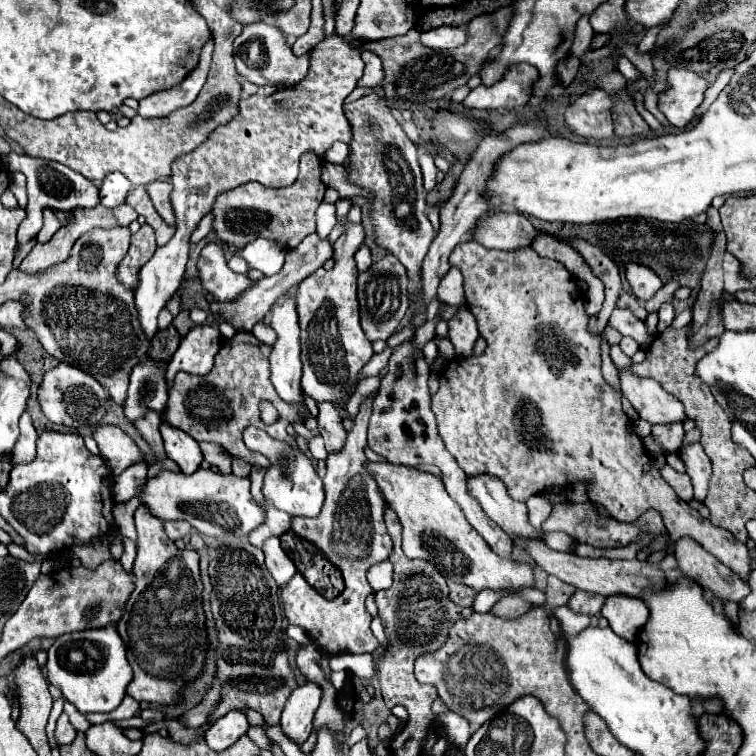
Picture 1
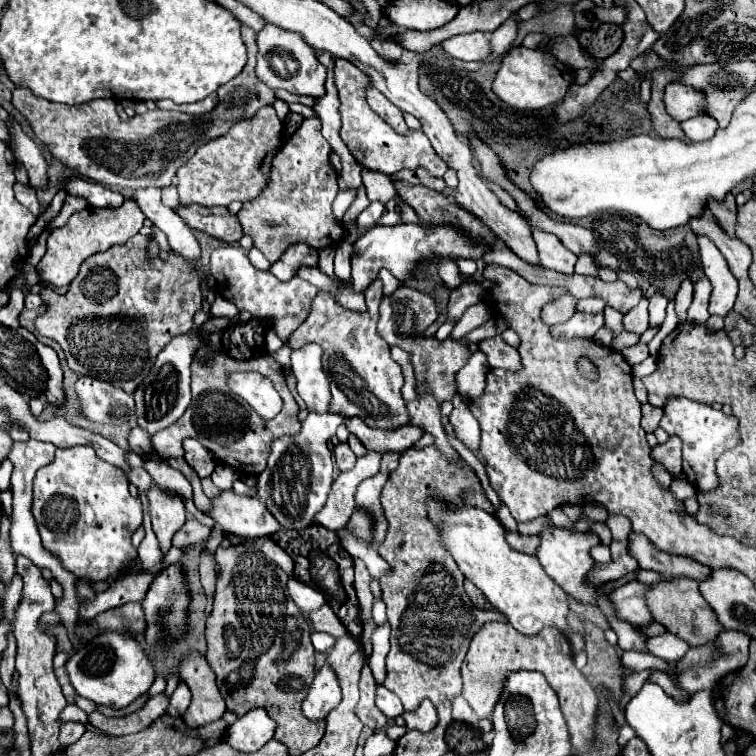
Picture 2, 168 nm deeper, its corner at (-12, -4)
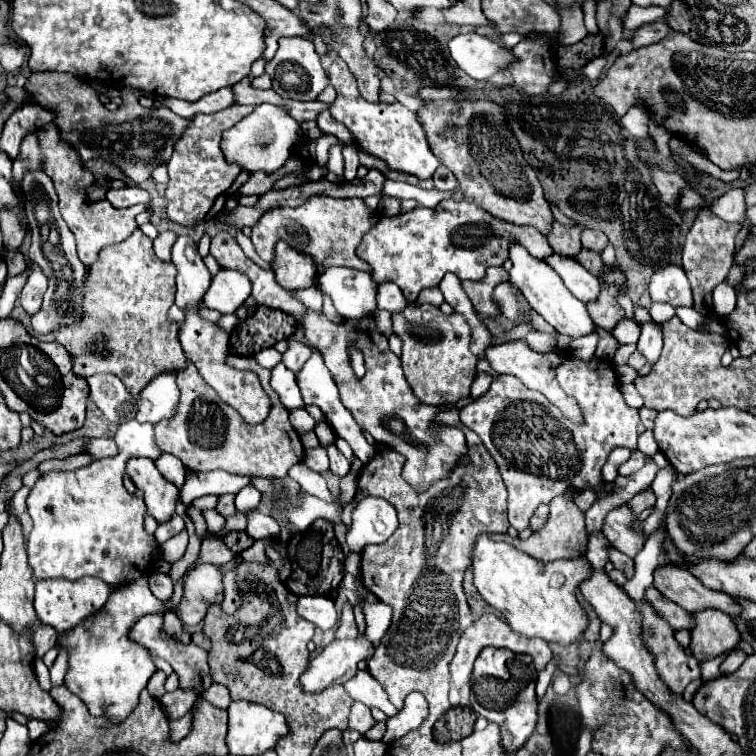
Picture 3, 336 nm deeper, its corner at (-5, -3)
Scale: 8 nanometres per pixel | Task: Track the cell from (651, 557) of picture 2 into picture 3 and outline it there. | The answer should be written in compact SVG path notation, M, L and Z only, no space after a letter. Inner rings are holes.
M659 564L653 574L655 582L653 586L671 602L679 604L687 612L697 612L705 608L717 608L723 610L733 618L737 614L737 606L733 606L733 600L725 592L711 590L703 586L689 570L673 566L673 564Z

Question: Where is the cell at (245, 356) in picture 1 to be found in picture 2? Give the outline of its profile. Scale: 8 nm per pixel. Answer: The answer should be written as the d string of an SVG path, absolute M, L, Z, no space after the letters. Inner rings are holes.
M216 351L206 361L194 359L194 363L192 363L192 403L178 423L152 435L152 445L160 459L184 457L182 441L192 437L192 439L200 441L214 455L214 459L218 463L230 465L230 467L238 469L240 473L260 475L260 471L264 471L264 467L266 467L270 441L278 439L282 435L296 435L300 431L302 425L298 421L298 411L300 411L298 403L294 401L292 393L286 387L284 373L270 355L262 355L262 357L256 357L250 361L238 361L238 359L232 359L230 355L224 355L224 351ZM232 371L256 371L256 373L262 373L264 377L268 377L274 383L280 397L284 399L282 411L270 421L264 421L260 415L256 415L244 403L244 399L240 399L238 395L234 395L228 389L226 375Z

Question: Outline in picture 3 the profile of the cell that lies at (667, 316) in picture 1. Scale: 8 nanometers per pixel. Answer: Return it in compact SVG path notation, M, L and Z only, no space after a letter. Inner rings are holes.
M665 266L665 270L657 270L649 282L649 292L653 302L667 302L673 308L693 305L691 286L681 266Z

